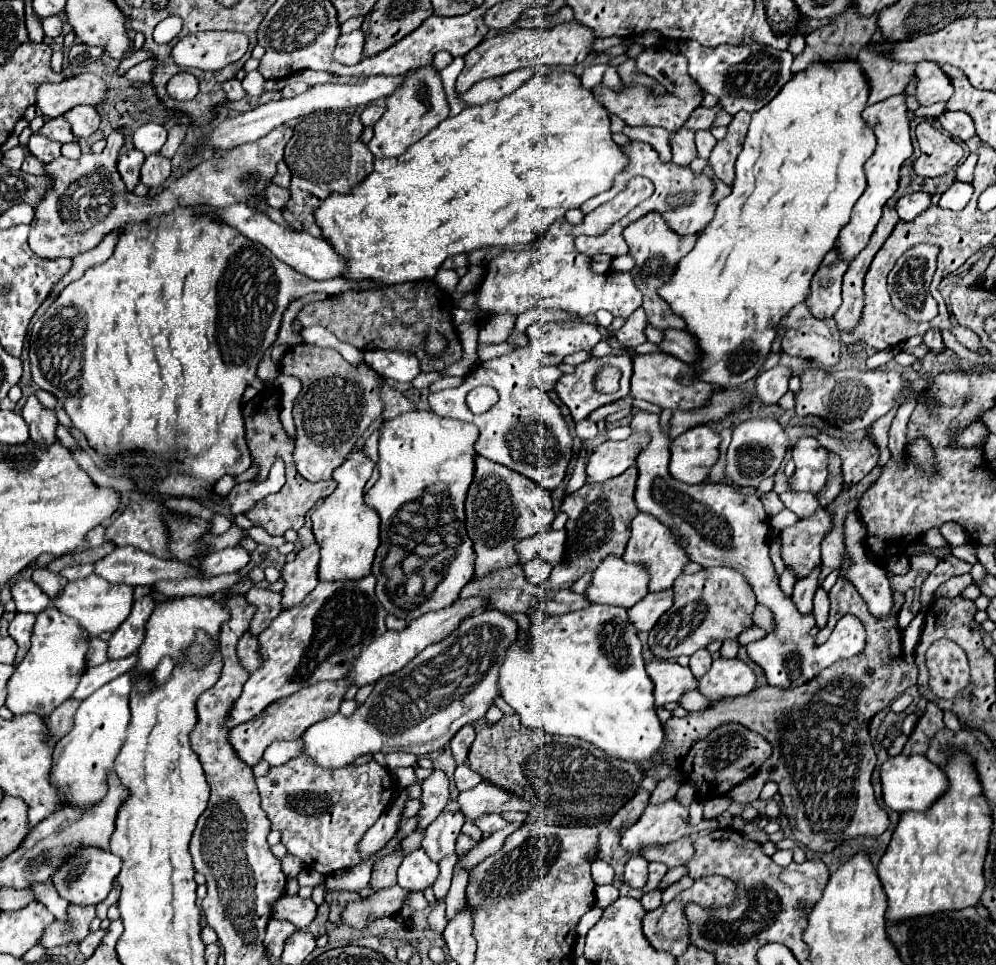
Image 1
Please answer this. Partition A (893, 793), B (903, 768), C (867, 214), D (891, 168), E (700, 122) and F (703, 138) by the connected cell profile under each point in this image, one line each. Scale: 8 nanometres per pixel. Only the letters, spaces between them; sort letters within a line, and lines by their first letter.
A B
C D
E
F

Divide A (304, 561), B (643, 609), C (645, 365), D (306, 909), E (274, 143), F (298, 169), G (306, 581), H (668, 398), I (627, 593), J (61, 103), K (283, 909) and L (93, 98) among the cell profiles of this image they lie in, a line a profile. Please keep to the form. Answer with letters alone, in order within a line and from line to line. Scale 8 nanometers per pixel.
A G
B
C H
D K
E
F
I
J L

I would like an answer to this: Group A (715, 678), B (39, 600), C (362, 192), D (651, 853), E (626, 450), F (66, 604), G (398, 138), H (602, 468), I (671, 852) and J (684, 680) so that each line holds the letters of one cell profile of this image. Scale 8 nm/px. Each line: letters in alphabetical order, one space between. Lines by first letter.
A
B
C
D I
E H
F
G
J

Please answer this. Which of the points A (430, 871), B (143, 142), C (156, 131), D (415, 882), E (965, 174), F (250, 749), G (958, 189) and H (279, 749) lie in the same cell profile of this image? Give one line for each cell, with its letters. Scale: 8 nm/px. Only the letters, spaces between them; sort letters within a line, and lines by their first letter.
A D
B C
E
F
G
H

